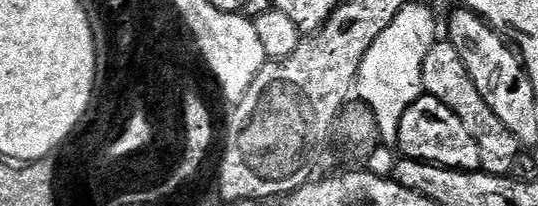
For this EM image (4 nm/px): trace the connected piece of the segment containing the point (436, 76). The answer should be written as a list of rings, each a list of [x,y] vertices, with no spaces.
[[[436,40],[435,45],[425,57],[425,67],[423,68],[423,91],[428,97],[441,99],[465,123],[465,127],[473,135],[477,143],[477,151],[481,151],[482,172],[492,173],[498,177],[508,176],[514,170],[517,159],[521,152],[521,146],[517,135],[493,115],[489,109],[489,103],[481,99],[481,91],[477,91],[477,83],[469,75],[457,47],[451,44],[450,40]]]

